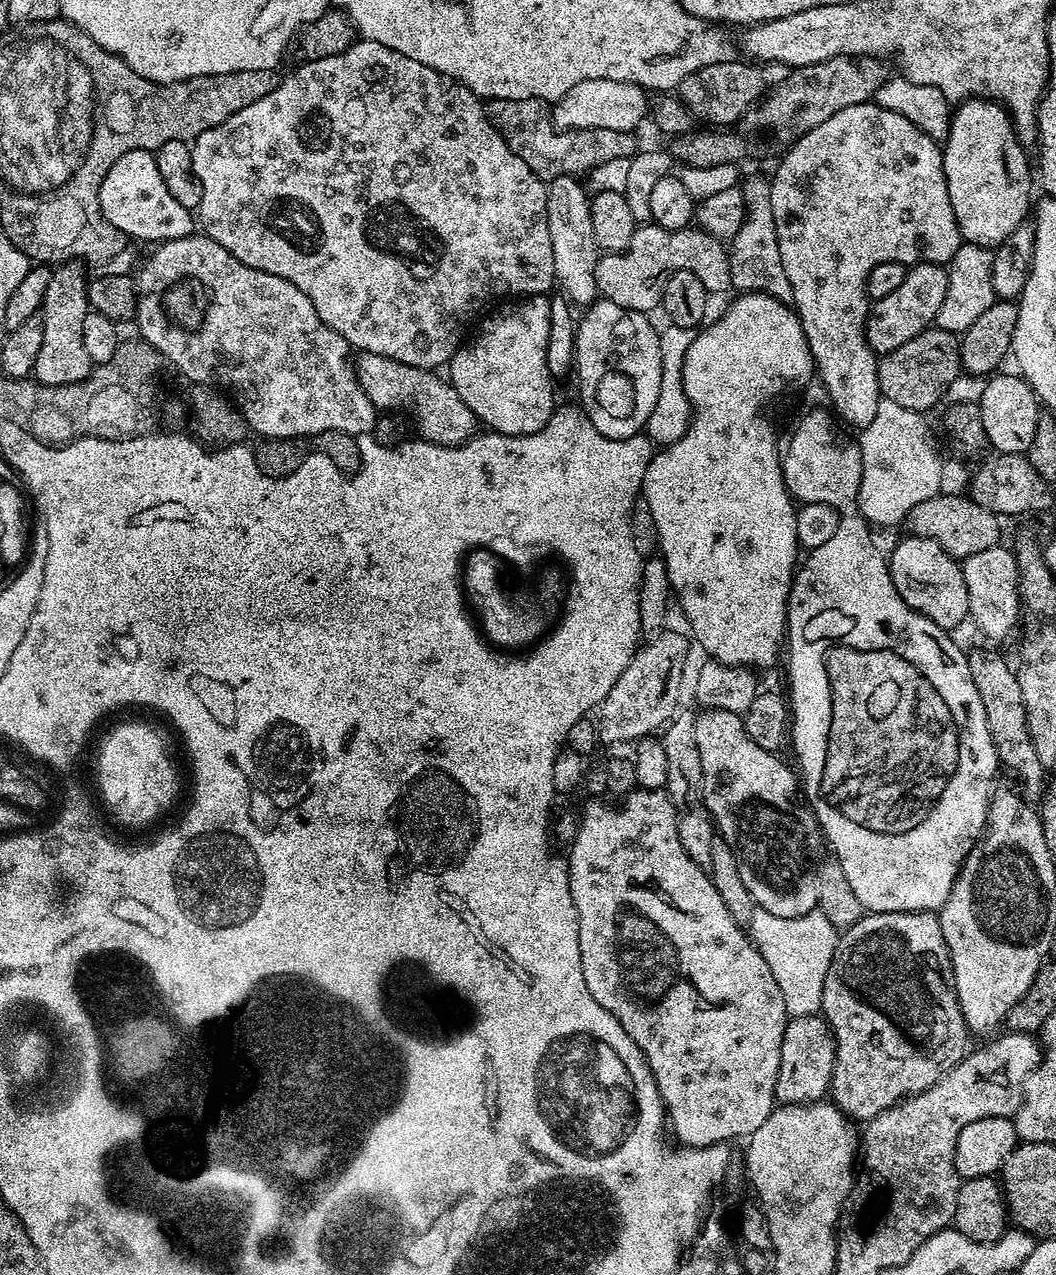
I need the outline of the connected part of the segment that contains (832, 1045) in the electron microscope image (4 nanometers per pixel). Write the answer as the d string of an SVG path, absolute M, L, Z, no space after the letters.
M823 1015L789 1019L786 1034L782 1038L782 1058L778 1066L778 1082L776 1083L776 1098L780 1104L815 1104L823 1101L829 1095L836 1061L836 1039L832 1037L832 1029Z

